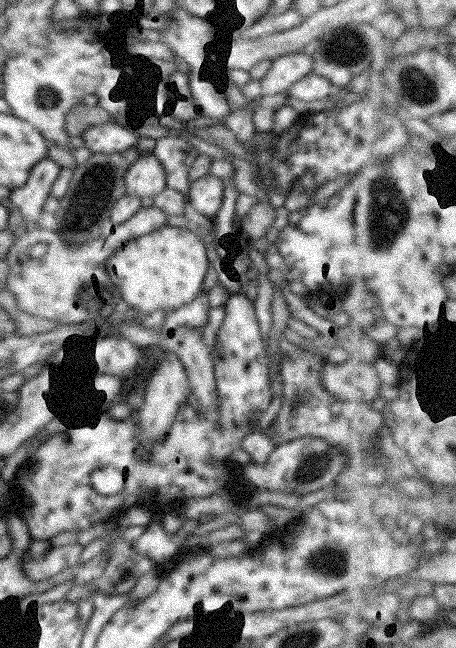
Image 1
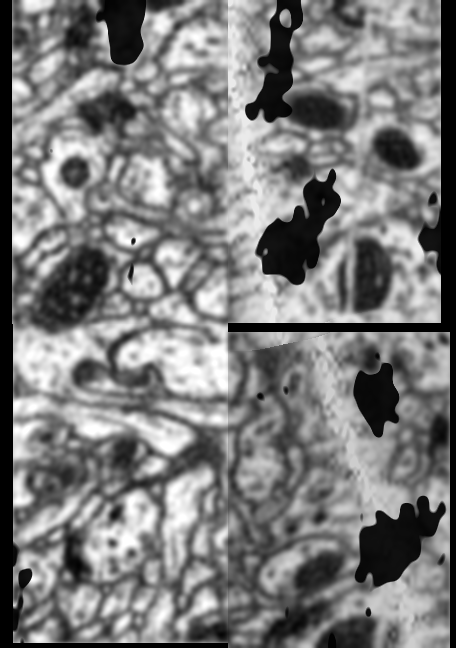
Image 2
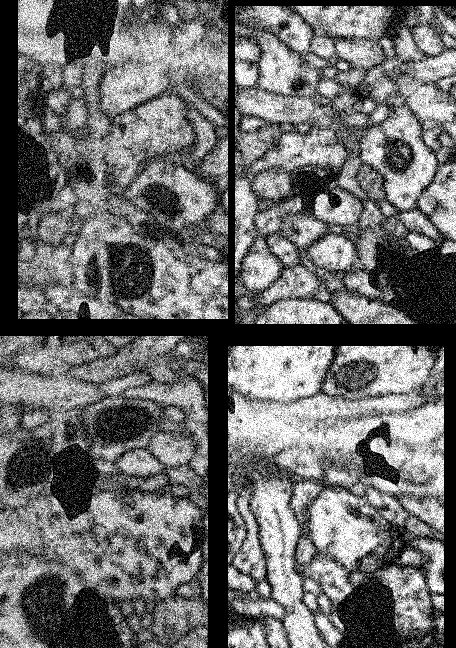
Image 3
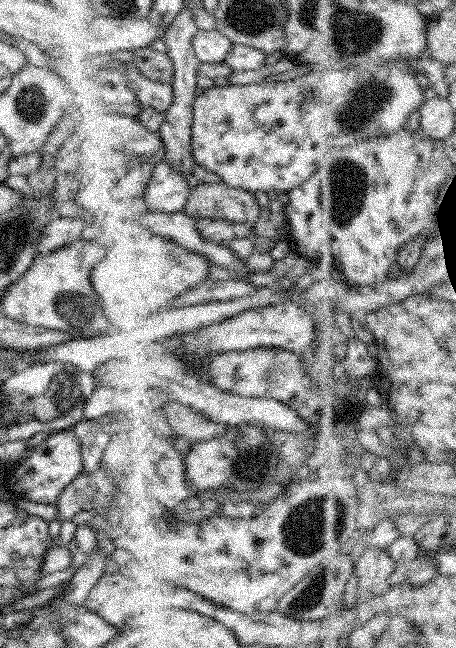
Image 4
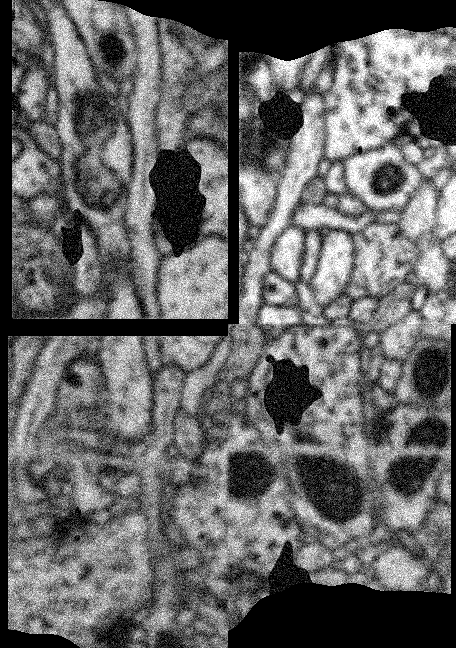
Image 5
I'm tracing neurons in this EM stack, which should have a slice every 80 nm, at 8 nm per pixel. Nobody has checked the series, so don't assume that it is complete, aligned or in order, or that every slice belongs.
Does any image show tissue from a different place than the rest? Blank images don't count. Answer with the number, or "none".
none

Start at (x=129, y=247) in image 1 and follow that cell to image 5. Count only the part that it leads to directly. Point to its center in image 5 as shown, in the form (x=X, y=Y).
(x=196, y=288)

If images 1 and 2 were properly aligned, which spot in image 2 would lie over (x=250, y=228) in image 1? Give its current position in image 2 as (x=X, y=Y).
(x=246, y=316)

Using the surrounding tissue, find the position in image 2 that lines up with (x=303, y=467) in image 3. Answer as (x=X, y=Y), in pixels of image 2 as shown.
(x=160, y=475)

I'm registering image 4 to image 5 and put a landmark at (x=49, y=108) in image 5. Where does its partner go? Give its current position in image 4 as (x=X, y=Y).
(x=0, y=454)

